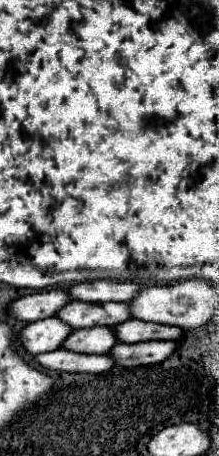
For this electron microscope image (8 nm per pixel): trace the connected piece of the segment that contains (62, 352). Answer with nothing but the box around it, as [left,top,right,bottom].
[36,347,114,373]

